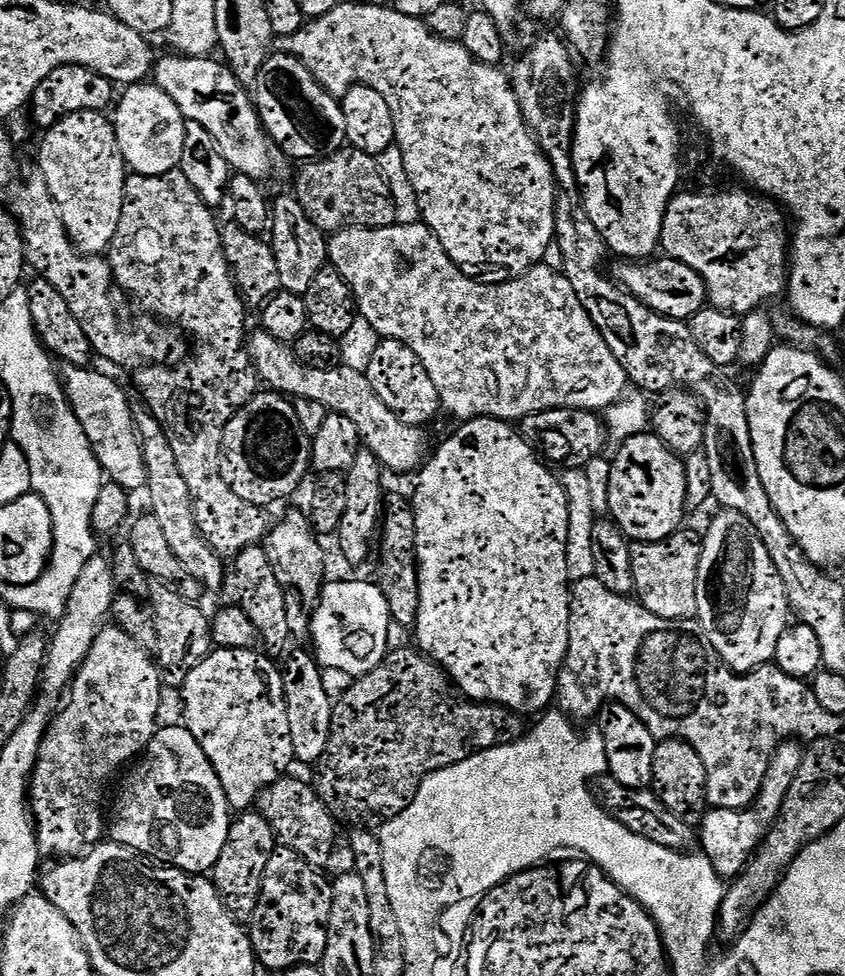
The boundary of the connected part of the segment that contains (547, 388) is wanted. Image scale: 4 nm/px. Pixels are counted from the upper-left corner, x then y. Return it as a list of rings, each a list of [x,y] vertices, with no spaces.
[[[408,222],[408,264],[412,264],[412,324],[408,324],[408,341],[405,345],[418,354],[418,358],[426,366],[426,374],[430,374],[430,382],[434,382],[434,390],[438,390],[443,411],[457,416],[457,421],[476,420],[480,417],[502,420],[507,422],[527,421],[528,417],[540,412],[553,412],[556,408],[573,408],[579,412],[599,413],[600,408],[608,408],[616,404],[624,396],[624,391],[630,388],[630,379],[622,365],[615,360],[603,340],[599,329],[595,327],[586,310],[581,308],[578,300],[572,296],[570,283],[563,274],[558,274],[554,267],[537,266],[529,268],[523,275],[508,278],[505,284],[479,284],[471,280],[469,273],[461,265],[448,257],[446,250],[438,242],[438,238],[426,226],[417,226]]]

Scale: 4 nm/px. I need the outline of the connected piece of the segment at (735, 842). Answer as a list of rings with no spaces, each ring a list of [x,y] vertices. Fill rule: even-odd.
[[[795,740],[781,741],[772,753],[761,789],[751,807],[732,812],[727,809],[709,809],[701,817],[700,848],[701,853],[710,862],[715,874],[721,880],[732,880],[743,872],[748,861],[755,855],[756,849],[768,836],[770,829],[776,825],[785,802],[785,796],[793,785],[798,768],[803,760],[803,747]]]

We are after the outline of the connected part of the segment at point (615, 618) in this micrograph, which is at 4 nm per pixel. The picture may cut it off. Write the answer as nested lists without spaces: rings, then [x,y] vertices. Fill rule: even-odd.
[[[593,574],[575,581],[570,588],[567,658],[561,665],[555,703],[562,700],[622,700],[625,709],[641,707],[640,681],[636,679],[638,639],[663,631],[664,622],[636,600],[614,593]],[[629,632],[636,637],[635,642]]]

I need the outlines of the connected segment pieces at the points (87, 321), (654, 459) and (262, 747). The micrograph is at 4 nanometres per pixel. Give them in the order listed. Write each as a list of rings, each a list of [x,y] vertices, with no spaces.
[[[38,166],[33,167],[32,171],[25,174],[23,173],[22,177],[19,177],[11,184],[11,188],[8,191],[8,195],[6,198],[6,204],[11,214],[15,215],[17,218],[17,223],[20,226],[20,230],[22,231],[22,238],[24,242],[24,257],[25,263],[32,269],[32,267],[36,270],[34,271],[37,275],[44,277],[60,294],[62,294],[62,298],[66,300],[69,312],[69,315],[76,321],[77,327],[79,331],[83,332],[86,336],[89,344],[92,346],[93,350],[102,358],[122,367],[122,368],[135,368],[135,370],[141,370],[145,366],[155,365],[159,363],[170,363],[176,360],[181,361],[187,353],[188,346],[185,344],[168,328],[164,326],[160,326],[156,322],[146,322],[136,328],[126,328],[125,324],[120,322],[120,316],[118,314],[118,308],[116,306],[116,302],[114,300],[114,281],[112,278],[112,268],[109,266],[108,261],[105,257],[102,257],[98,254],[86,255],[79,252],[79,249],[73,244],[72,240],[68,237],[68,232],[65,230],[65,223],[62,222],[62,210],[59,209],[58,202],[54,201],[53,195],[50,194],[50,188],[46,183],[46,176],[40,170]]]
[[[635,434],[619,445],[620,453],[614,457],[613,467],[609,478],[609,510],[608,516],[613,524],[620,529],[621,535],[629,541],[642,544],[640,546],[653,546],[662,544],[681,531],[684,512],[688,505],[686,498],[686,467],[685,461],[679,455],[667,448],[660,437],[655,434]]]
[[[219,648],[209,651],[199,664],[187,669],[183,677],[184,683],[184,720],[183,723],[194,734],[198,746],[210,758],[214,770],[220,768],[218,778],[224,776],[222,790],[228,801],[229,809],[235,804],[245,804],[248,809],[257,803],[252,797],[256,788],[263,791],[264,780],[277,783],[294,764],[292,743],[290,742],[290,718],[286,714],[286,698],[284,697],[284,678],[281,669],[268,656],[256,652],[252,648],[232,649]]]

